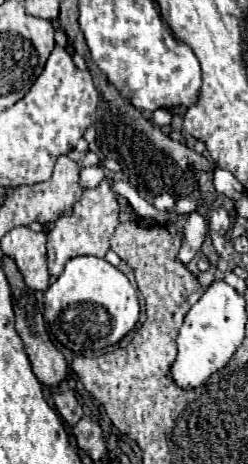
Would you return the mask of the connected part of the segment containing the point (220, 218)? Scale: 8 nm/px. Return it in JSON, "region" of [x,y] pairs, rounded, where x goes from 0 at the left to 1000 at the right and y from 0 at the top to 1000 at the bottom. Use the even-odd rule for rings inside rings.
{"region":[[[903,448],[863,453],[863,457],[855,457],[855,466],[847,466],[847,474],[839,474],[839,487],[847,487],[847,496],[855,496],[855,500],[871,500],[871,504],[903,509],[903,504],[935,491],[919,457],[911,457]]]}

